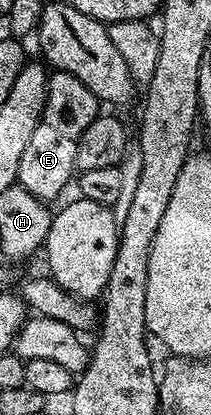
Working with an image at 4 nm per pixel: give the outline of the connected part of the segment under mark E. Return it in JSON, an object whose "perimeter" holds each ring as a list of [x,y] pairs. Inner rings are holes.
{"perimeter":[[[61,71],[49,74],[46,83],[46,102],[40,123],[36,123],[36,131],[32,131],[32,139],[28,139],[28,147],[24,147],[24,155],[20,155],[20,167],[18,168],[17,184],[24,186],[32,195],[36,195],[41,201],[54,203],[54,200],[66,189],[66,184],[71,184],[76,173],[76,147],[80,143],[80,135],[89,125],[100,116],[100,102],[76,75],[68,75]]]}

